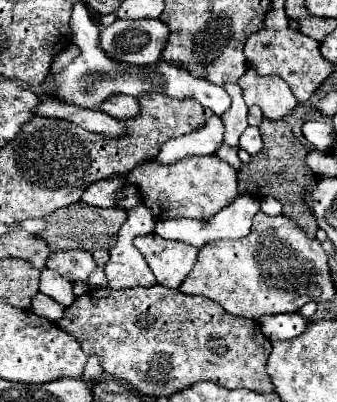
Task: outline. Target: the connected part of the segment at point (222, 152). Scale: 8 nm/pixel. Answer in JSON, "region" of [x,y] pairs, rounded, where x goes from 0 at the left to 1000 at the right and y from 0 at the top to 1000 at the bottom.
{"region":[[[659,356],[659,366],[641,376],[641,386],[647,386],[653,396],[665,396],[665,400],[682,400],[688,415],[712,420],[712,396],[706,396],[706,371],[700,371],[700,366],[682,366],[682,361]]]}

